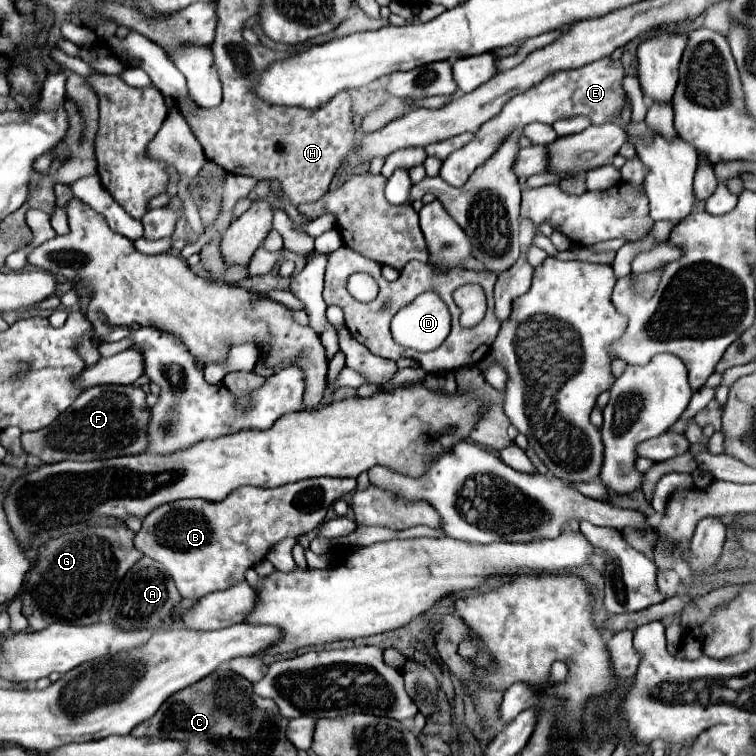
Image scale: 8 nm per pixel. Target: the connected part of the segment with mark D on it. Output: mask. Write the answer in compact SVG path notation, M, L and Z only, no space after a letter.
M435 292L421 294L415 302L401 308L391 322L397 344L417 352L429 352L443 344L449 336L451 314Z

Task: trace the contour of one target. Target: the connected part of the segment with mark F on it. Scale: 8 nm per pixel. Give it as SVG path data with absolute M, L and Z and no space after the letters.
M99 384L87 388L67 412L63 412L47 428L25 432L21 436L23 450L39 460L53 464L61 460L109 460L117 456L133 456L145 452L149 408L145 404L145 392L133 384Z

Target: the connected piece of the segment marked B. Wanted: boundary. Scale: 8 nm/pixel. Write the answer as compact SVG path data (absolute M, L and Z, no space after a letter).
M309 478L279 488L241 486L221 502L209 502L201 498L177 500L173 504L167 502L157 506L143 518L141 530L135 534L135 548L167 568L183 598L203 598L211 592L227 590L229 586L243 582L245 570L251 568L255 562L263 560L267 550L279 540L287 536L295 538L315 530L325 520L327 508L335 500L353 492L355 486L357 486L355 478Z

